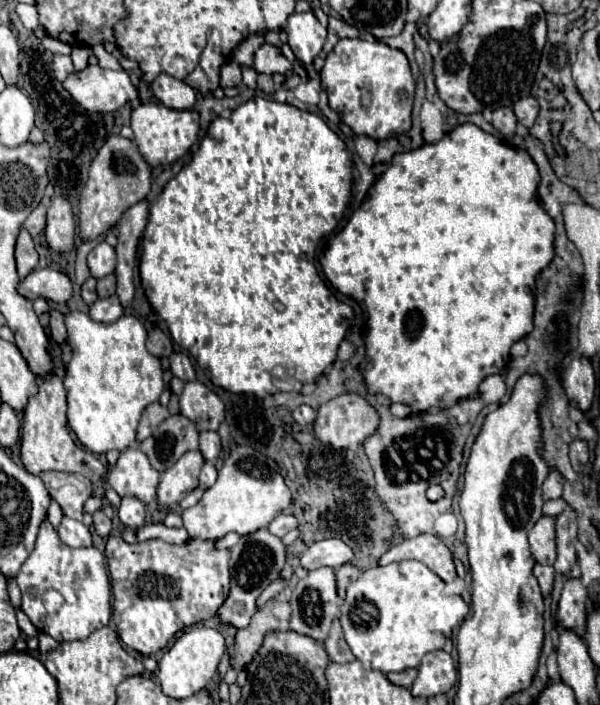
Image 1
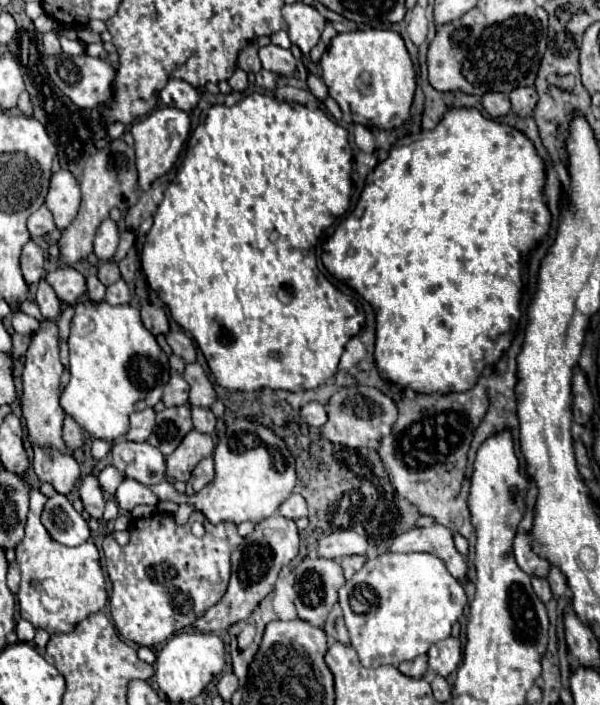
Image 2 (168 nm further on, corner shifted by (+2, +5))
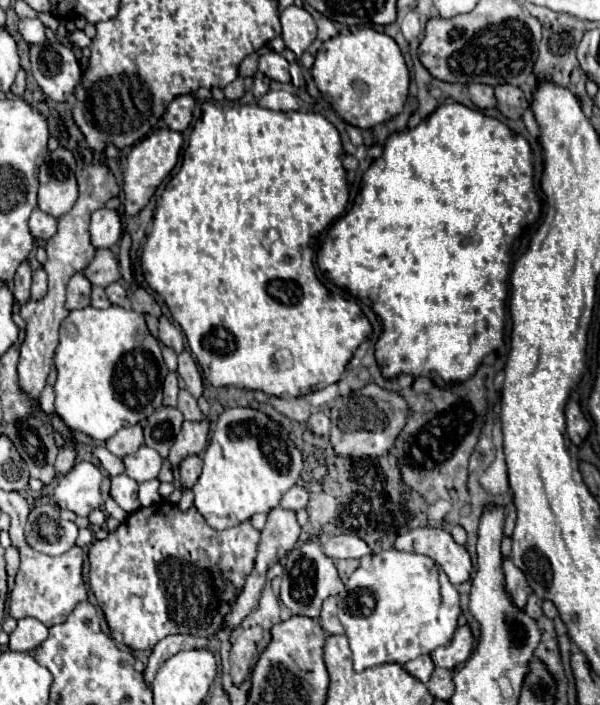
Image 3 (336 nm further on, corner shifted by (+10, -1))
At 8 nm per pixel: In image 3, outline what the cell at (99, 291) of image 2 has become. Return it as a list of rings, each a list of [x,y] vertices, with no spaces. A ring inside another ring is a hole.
[[[93,286],[93,294],[91,294],[91,306],[93,306],[93,308],[109,308],[109,306],[111,306],[111,302],[109,302],[109,298],[105,296],[105,290],[103,290],[103,288]]]

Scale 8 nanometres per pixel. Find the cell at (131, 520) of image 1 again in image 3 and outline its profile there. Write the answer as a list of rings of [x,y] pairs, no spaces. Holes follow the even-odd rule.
[[[119,474],[119,476],[111,478],[111,498],[127,514],[131,514],[131,512],[135,512],[135,510],[141,508],[139,500],[137,500],[137,488],[139,488],[139,484],[133,478],[125,476],[125,474]]]

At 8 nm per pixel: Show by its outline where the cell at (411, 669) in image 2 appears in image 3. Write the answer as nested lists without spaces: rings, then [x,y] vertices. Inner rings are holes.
[[[429,654],[419,656],[419,658],[415,658],[415,660],[409,660],[409,662],[403,664],[403,666],[407,668],[409,674],[413,674],[415,678],[419,678],[421,682],[429,682],[431,672],[435,670],[435,664],[433,664],[433,660],[431,660]]]

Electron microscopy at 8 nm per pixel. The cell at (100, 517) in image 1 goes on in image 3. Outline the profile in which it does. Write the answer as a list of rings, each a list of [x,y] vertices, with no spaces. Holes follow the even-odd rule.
[[[83,460],[75,464],[63,478],[59,478],[53,500],[61,510],[71,510],[77,516],[87,516],[91,510],[103,504],[101,500],[101,470]]]

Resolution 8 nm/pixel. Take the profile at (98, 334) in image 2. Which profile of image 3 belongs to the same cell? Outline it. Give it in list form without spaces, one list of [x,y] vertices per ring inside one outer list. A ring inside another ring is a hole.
[[[93,306],[71,310],[59,328],[59,346],[55,348],[53,364],[57,370],[57,382],[53,386],[57,414],[69,428],[91,436],[95,442],[105,442],[117,430],[139,424],[163,402],[163,380],[169,370],[161,356],[161,344],[147,330],[143,314],[133,310],[121,306],[111,306],[107,310],[97,310]]]

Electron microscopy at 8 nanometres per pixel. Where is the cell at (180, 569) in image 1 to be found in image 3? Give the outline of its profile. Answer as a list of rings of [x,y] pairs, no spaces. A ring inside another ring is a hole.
[[[161,500],[149,508],[131,512],[105,540],[95,540],[87,556],[89,586],[105,614],[111,638],[131,650],[151,650],[159,640],[171,634],[215,636],[225,622],[225,616],[231,612],[231,604],[237,600],[245,576],[253,570],[257,544],[259,530],[255,530],[249,520],[227,530],[215,530],[195,506],[183,512],[177,504]]]

